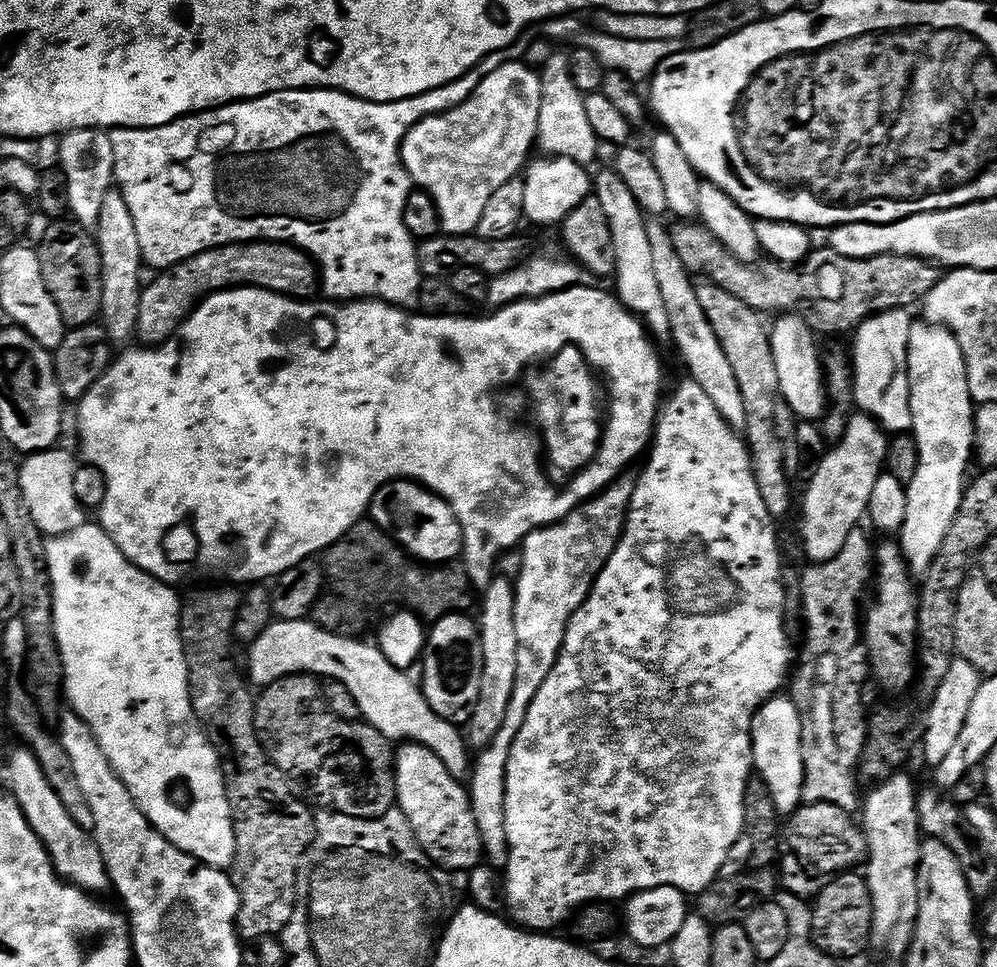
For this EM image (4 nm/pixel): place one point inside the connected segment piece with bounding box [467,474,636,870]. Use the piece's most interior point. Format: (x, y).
(558, 562)

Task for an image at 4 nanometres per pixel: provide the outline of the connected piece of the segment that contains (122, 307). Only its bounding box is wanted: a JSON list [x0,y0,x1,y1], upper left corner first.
[94,190,144,342]

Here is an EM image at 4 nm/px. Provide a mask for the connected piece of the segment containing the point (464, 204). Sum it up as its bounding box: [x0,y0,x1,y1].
[400,62,541,235]

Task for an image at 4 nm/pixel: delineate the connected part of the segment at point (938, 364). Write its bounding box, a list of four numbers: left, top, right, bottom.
[898,322,976,574]

